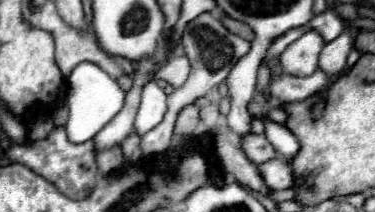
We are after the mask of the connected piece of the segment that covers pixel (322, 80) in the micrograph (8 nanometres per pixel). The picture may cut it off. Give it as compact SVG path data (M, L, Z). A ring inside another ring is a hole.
M349 68L339 72L337 76L327 76L323 70L315 70L309 76L281 76L279 80L273 80L269 84L269 94L279 98L279 102L299 102L307 96L313 96L321 92L323 88L329 88L337 78L345 76Z

